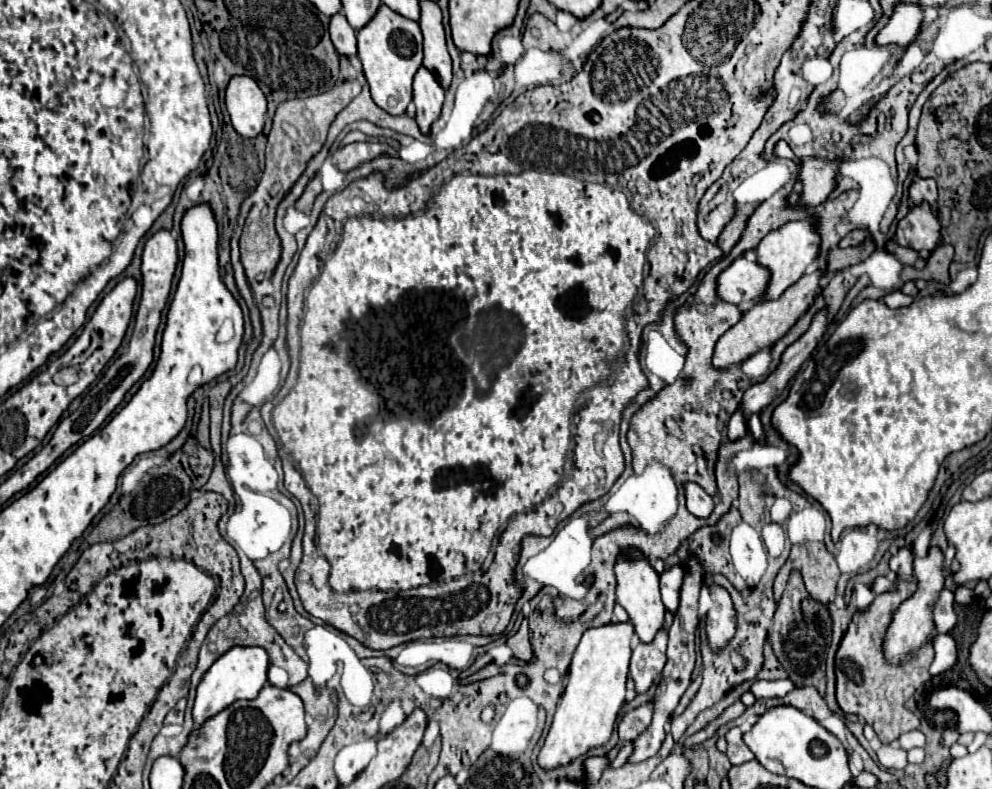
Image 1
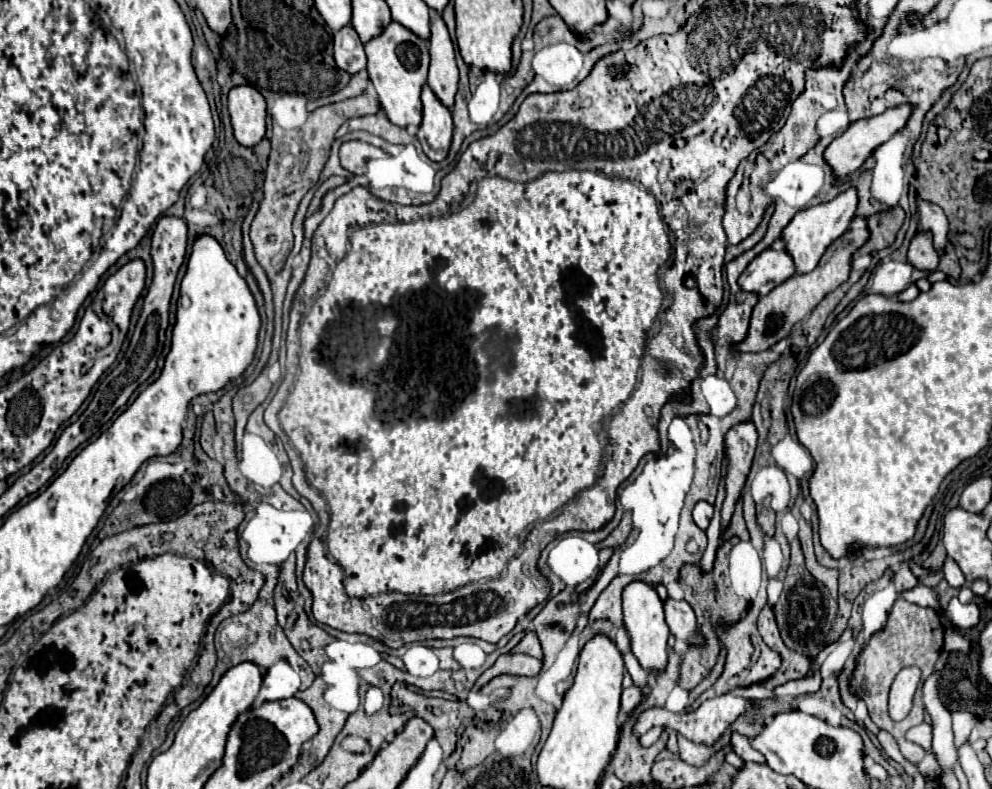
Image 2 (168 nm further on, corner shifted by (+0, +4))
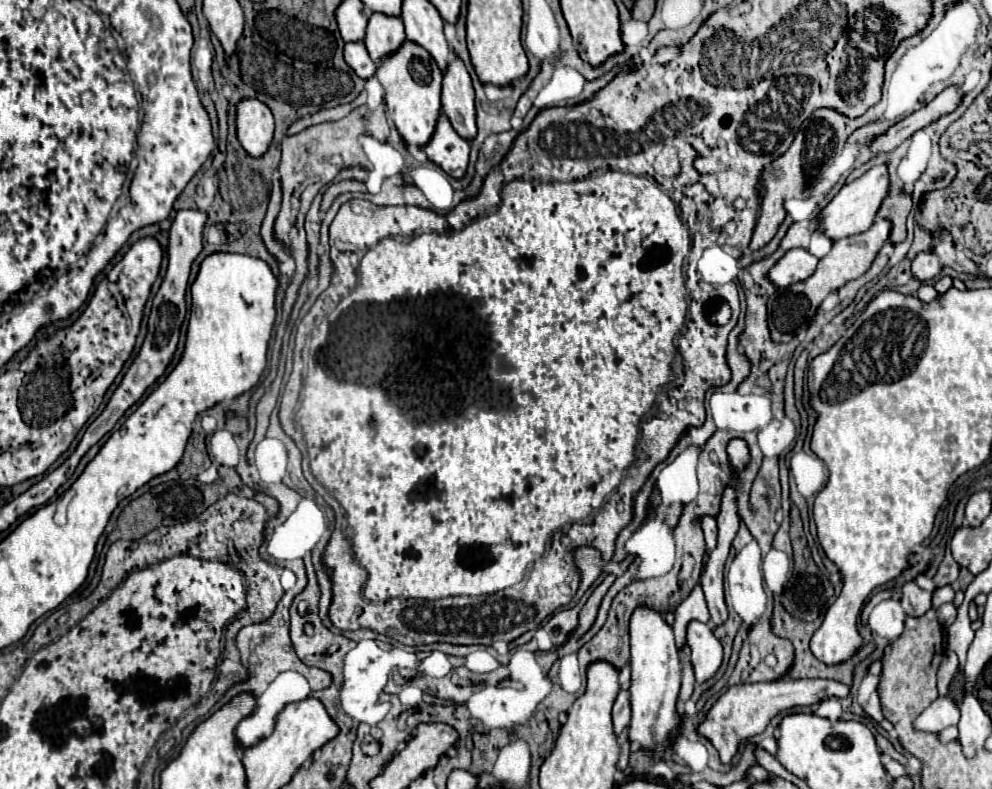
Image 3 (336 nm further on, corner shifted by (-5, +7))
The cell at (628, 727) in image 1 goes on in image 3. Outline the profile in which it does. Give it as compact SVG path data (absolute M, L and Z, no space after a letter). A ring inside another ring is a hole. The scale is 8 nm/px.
M778 679L770 683L732 685L724 695L718 697L718 701L706 713L704 721L696 727L696 731L716 747L722 763L730 763L730 759L738 751L738 743L746 737L762 733L770 723L770 719L776 717L778 713L788 711L796 705L816 705L818 701L828 697L846 697L848 693L850 693L848 685L826 679L798 679L798 681Z

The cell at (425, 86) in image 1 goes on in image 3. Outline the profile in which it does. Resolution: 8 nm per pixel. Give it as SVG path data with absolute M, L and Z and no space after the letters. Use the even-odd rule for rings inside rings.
M440 113L440 121L436 123L436 133L432 135L432 141L428 141L426 145L426 155L430 161L440 165L452 177L462 177L466 171L470 143L464 141L464 137L456 133L456 129L452 129L444 113Z

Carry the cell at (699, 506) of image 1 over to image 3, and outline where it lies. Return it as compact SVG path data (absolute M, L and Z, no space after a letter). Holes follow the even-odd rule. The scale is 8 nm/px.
M700 517L700 525L706 537L706 545L708 549L716 547L716 537L718 537L718 529L716 529L716 519L714 517Z

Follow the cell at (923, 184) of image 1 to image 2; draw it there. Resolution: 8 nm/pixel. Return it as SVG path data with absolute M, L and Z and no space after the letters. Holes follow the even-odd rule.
M919 200L917 206L919 206L919 216L921 216L921 230L931 232L933 246L937 252L945 250L949 246L947 242L949 224L947 224L945 212L935 204L923 204L923 200Z

